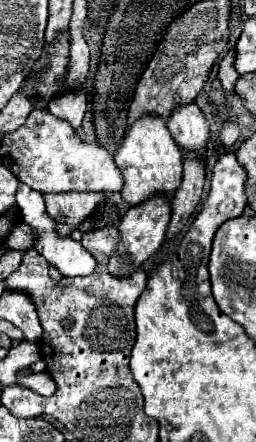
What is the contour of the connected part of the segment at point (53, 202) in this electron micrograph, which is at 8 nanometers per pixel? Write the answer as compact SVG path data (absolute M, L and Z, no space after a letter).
M60 192L52 196L44 196L46 210L56 222L64 222L68 226L78 226L88 216L94 214L98 206L106 202L106 194L100 192Z

